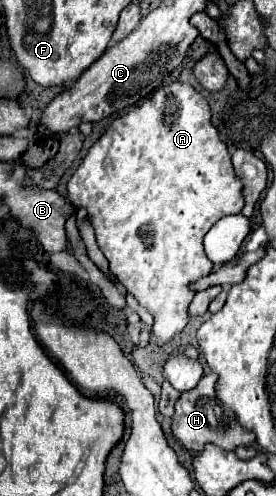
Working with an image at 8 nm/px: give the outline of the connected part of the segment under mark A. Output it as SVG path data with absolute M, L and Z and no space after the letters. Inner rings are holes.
M174 82L174 84L158 88L150 100L144 100L140 106L136 106L134 110L130 110L126 116L116 118L108 126L108 130L98 138L98 142L88 150L86 158L82 160L82 164L72 174L70 184L68 184L68 198L70 198L70 202L76 208L86 208L88 220L90 220L94 232L96 232L96 242L98 242L102 254L106 256L106 260L110 262L110 272L118 278L118 282L130 294L134 294L138 298L138 302L142 306L146 306L154 314L152 336L156 338L158 346L164 344L164 342L168 342L172 336L176 336L186 326L186 322L188 322L188 306L190 306L190 302L194 298L194 292L188 288L188 284L194 282L194 280L198 280L198 278L202 278L202 276L206 276L206 274L210 274L210 270L212 270L212 262L206 258L204 246L202 246L204 234L222 216L238 214L242 210L242 206L244 206L242 188L244 188L242 180L234 174L234 168L232 168L232 162L230 162L230 154L228 154L228 146L220 140L218 130L210 124L210 108L208 108L206 98L200 92L196 92L190 84L180 84L180 82Z

